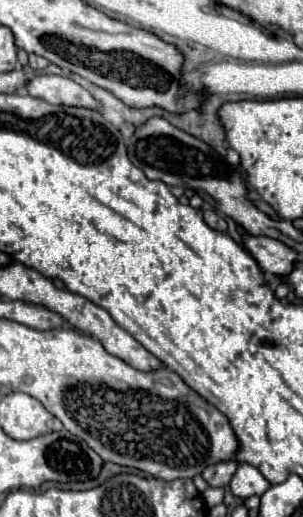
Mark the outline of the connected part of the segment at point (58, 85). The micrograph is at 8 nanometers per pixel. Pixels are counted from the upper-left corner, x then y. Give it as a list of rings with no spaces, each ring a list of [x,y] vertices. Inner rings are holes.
[[[38,75],[28,81],[28,93],[32,97],[44,99],[50,105],[66,105],[66,107],[84,107],[100,111],[102,103],[96,101],[82,85],[62,75]]]

